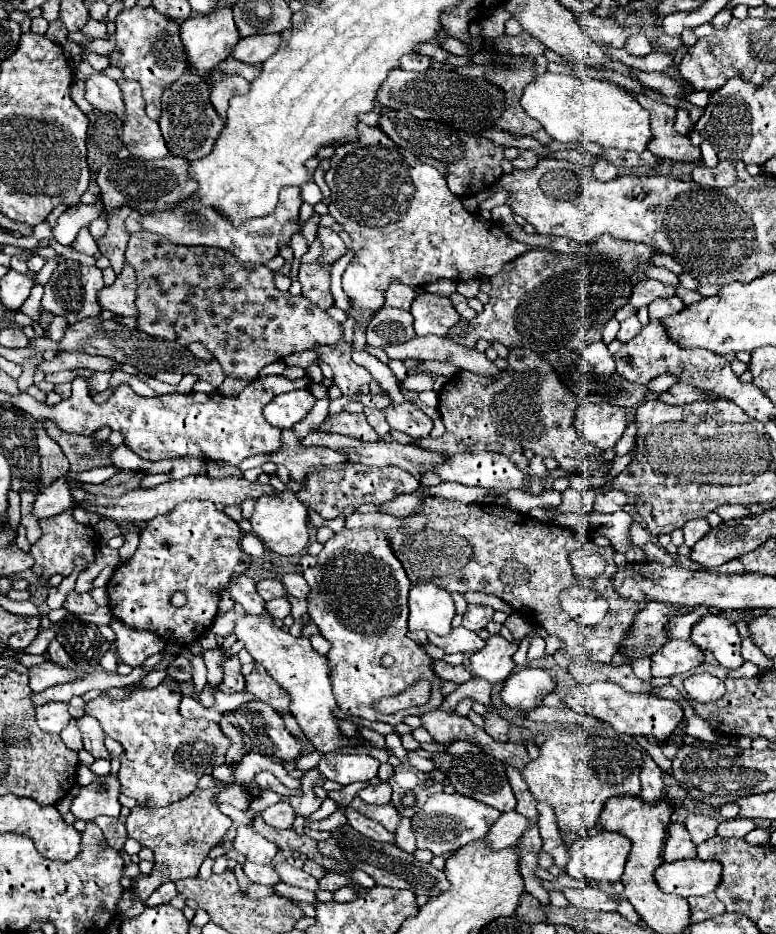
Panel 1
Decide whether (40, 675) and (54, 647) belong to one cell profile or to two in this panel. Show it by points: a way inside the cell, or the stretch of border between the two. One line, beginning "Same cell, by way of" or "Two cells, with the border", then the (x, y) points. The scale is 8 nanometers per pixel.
Two cells, with the border (48, 661), (54, 662), (55, 664), (62, 666), (63, 668), (78, 668)

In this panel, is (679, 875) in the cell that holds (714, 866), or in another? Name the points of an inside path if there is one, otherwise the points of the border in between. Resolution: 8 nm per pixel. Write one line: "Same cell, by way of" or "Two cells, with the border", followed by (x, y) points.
Same cell, by way of (697, 875)

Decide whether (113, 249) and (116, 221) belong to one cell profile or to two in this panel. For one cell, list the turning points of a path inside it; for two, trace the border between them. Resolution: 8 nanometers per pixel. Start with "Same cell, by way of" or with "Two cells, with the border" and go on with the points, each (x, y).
Same cell, by way of (110, 235)

